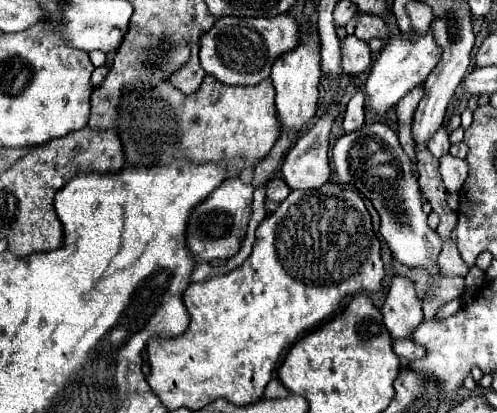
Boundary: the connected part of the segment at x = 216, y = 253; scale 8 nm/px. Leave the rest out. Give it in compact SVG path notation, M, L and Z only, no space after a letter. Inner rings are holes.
M234 177L224 181L202 203L198 203L192 209L186 225L186 245L196 263L230 259L238 253L246 237L248 219L252 215L252 195L254 195L254 187L250 183L244 183L240 177Z

